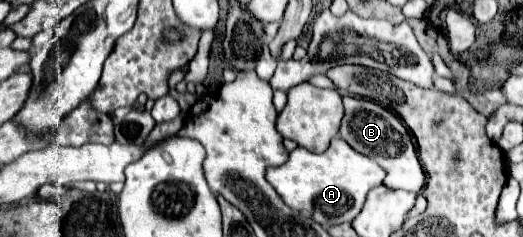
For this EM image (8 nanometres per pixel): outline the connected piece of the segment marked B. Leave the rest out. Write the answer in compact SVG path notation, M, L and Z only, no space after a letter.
M344 96L344 108L346 108L346 114L342 118L340 136L354 150L372 158L374 162L378 162L388 172L386 178L384 178L384 184L388 188L400 188L400 190L420 194L424 190L424 184L426 184L428 176L422 170L418 152L412 144L412 136L410 136L408 128L404 126L404 122L392 110L382 108L378 102L366 100L366 98Z

